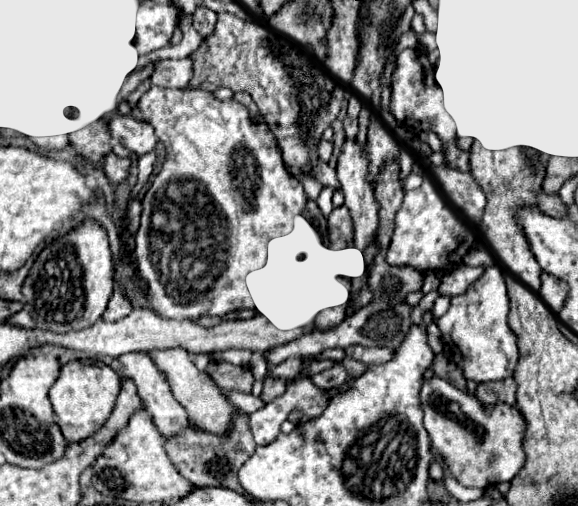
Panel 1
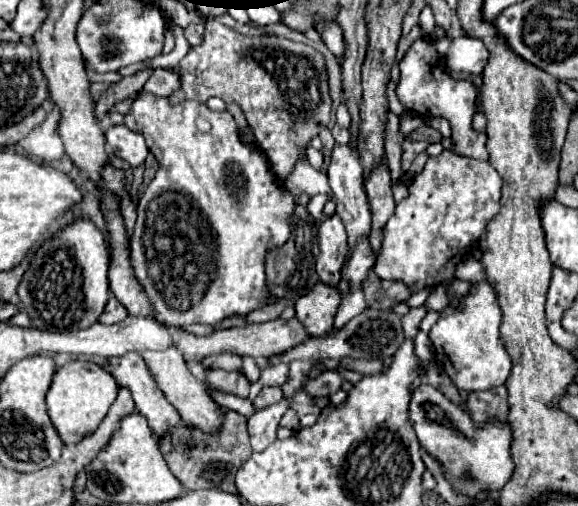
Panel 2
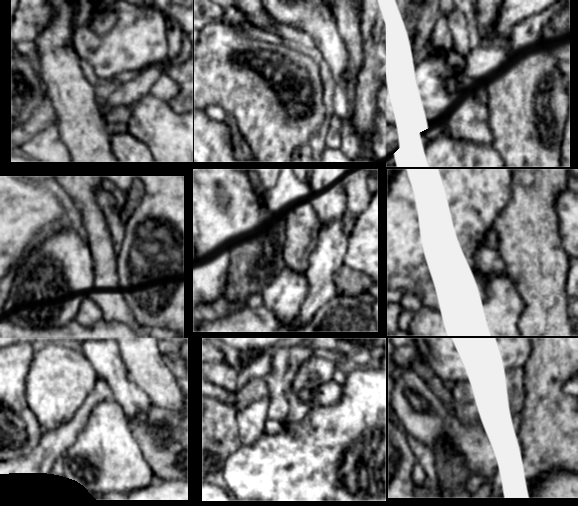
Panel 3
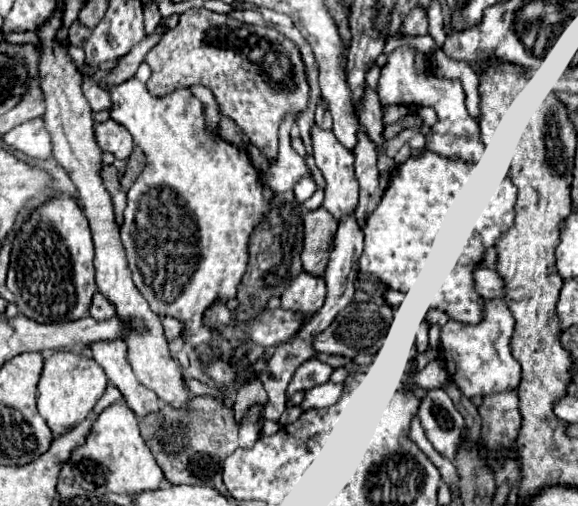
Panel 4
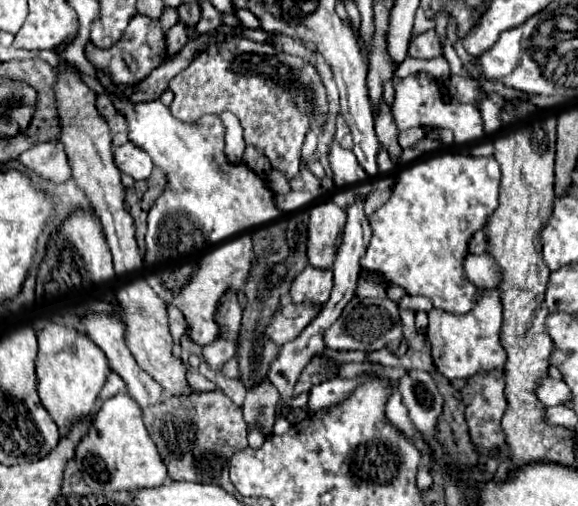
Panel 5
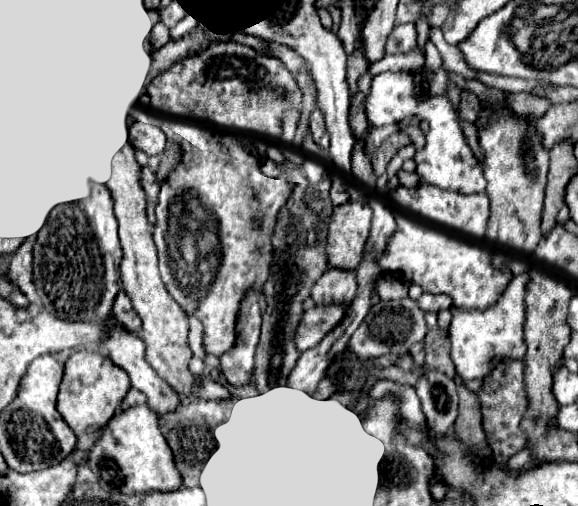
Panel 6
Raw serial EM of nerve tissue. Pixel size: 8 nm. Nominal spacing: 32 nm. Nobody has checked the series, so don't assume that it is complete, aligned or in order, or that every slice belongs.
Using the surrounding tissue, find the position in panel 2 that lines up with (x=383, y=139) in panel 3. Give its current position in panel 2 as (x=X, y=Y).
(x=390, y=132)

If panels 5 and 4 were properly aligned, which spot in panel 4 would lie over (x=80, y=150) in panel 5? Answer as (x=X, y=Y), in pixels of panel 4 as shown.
(x=62, y=131)

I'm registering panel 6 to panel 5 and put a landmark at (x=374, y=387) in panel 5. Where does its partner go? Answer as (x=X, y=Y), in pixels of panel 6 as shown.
(x=393, y=394)

